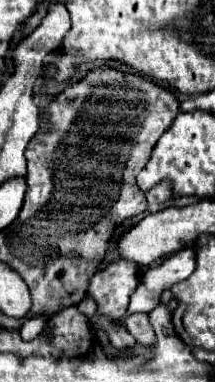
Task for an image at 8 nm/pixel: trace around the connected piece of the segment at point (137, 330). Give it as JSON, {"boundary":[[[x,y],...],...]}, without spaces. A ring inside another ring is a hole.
{"boundary":[[[147,313],[127,315],[125,327],[141,345],[153,345],[155,343],[155,331],[153,331],[153,327],[149,323],[149,315]]]}

